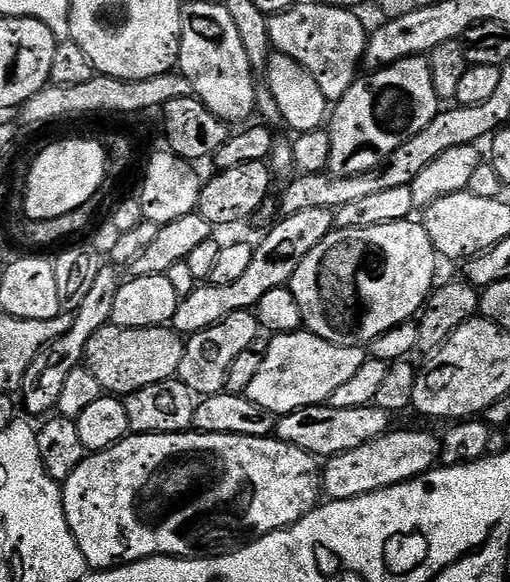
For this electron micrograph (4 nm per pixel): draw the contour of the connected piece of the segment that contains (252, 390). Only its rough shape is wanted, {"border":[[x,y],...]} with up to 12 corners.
{"border":[[280,332],[244,395],[275,417],[329,402],[368,358]]}

